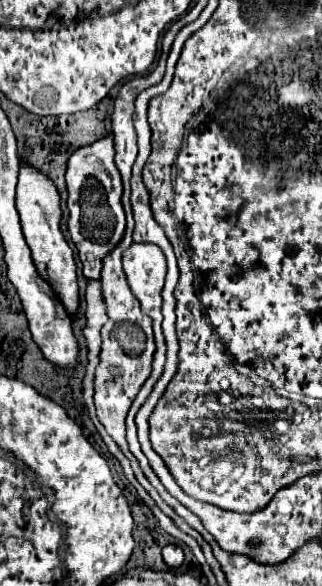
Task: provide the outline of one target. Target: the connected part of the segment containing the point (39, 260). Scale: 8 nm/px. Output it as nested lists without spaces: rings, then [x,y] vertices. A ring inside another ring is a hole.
[[[21,162],[19,168],[19,184],[17,184],[17,212],[21,216],[21,226],[25,240],[31,248],[31,256],[39,274],[53,286],[55,294],[63,302],[69,314],[73,314],[79,306],[79,292],[77,292],[77,266],[73,258],[73,250],[69,248],[63,232],[61,232],[61,196],[55,188],[55,182],[41,172],[39,168]]]

